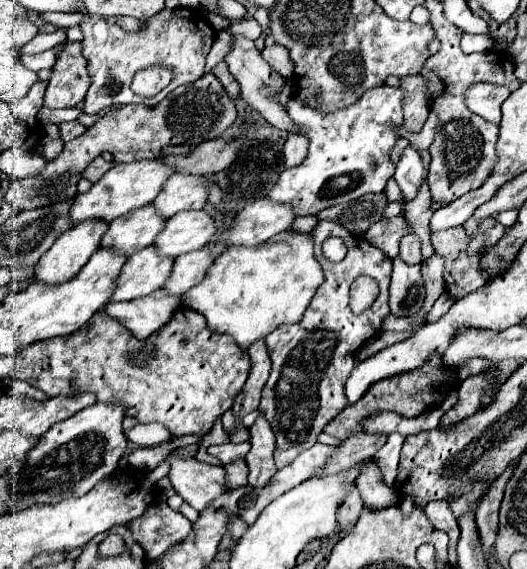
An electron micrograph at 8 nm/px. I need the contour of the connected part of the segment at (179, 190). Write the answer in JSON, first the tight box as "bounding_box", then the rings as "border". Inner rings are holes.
{"bounding_box":[153,173,213,219],"border":[[[181,173],[171,175],[163,185],[161,193],[155,197],[153,207],[163,219],[169,219],[183,209],[203,209],[203,205],[207,203],[205,179],[213,177],[181,175]]]}

